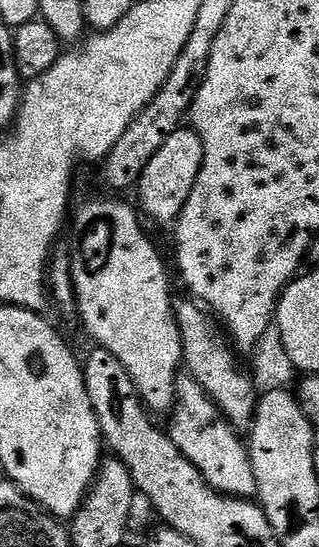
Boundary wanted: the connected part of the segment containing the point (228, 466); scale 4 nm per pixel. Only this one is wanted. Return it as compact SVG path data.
M184 372L176 380L176 404L170 411L172 427L170 433L178 452L219 494L229 494L231 498L251 499L256 492L256 481L252 471L252 461L248 458L248 447L245 439L231 426L221 414L214 400L194 380L192 375Z

